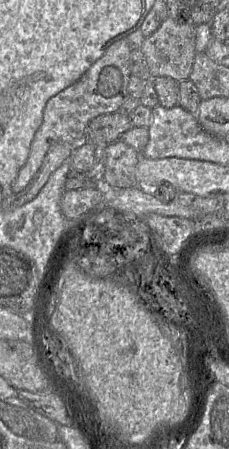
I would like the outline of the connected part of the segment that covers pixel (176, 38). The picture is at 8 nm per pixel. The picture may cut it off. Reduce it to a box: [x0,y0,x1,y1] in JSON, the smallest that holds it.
[140,17,196,82]

